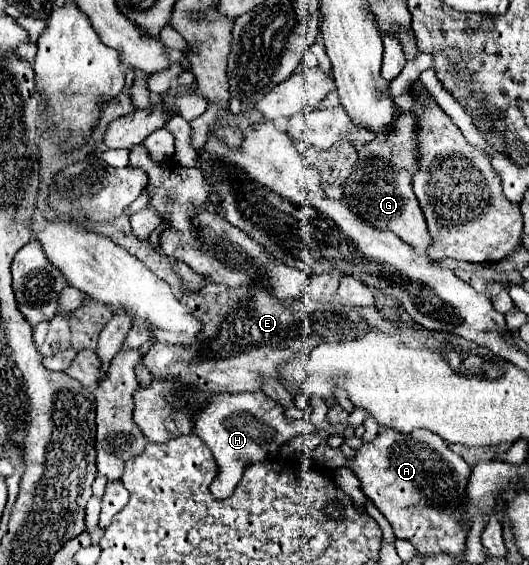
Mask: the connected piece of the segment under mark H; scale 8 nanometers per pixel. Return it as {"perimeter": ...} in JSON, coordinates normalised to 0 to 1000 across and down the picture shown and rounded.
{"perimeter":[[[482,692],[452,699],[406,699],[406,706],[399,706],[399,713],[376,731],[376,742],[369,742],[369,766],[399,795],[414,823],[414,837],[403,848],[395,869],[399,876],[406,876],[406,883],[425,883],[440,873],[456,848],[452,816],[459,823],[505,816],[527,798],[539,781],[561,770],[599,766],[599,759],[584,742],[539,738],[527,713],[520,713],[516,706],[501,706],[493,692]]]}

